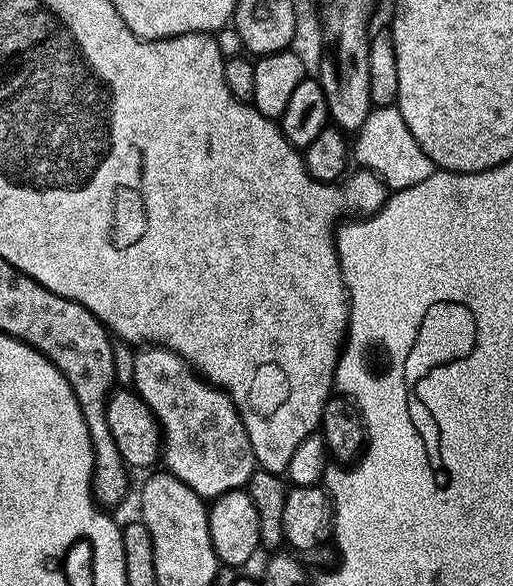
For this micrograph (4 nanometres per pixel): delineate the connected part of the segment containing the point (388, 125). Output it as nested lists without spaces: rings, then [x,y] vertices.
[[[394,104],[373,107],[368,112],[366,121],[354,134],[353,140],[353,161],[356,160],[361,169],[374,172],[391,191],[417,185],[436,170],[432,159],[418,146],[417,139],[410,134],[406,120],[402,118],[400,109]]]

